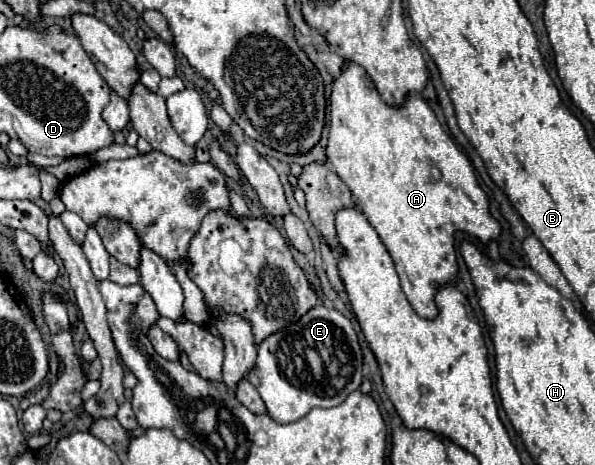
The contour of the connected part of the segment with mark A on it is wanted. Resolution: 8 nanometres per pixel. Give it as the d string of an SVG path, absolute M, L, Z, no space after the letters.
M347 62L343 74L333 82L327 160L333 164L337 176L349 186L357 206L363 210L369 224L387 246L403 292L413 310L421 318L433 320L439 314L435 304L437 290L459 278L455 234L465 232L471 238L477 238L481 244L489 244L503 232L501 224L489 212L489 198L477 184L469 158L455 146L429 104L419 94L409 94L403 106L391 108L381 100L367 72L361 66Z

